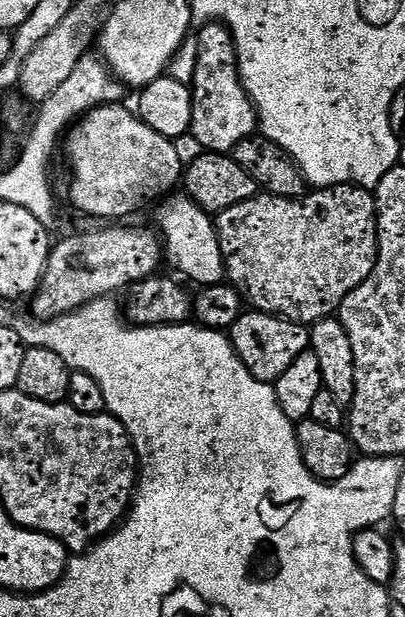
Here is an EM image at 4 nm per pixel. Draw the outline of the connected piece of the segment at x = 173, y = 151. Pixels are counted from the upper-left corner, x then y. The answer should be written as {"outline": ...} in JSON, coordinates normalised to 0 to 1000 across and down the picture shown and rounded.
{"outline":[[[309,169],[240,172],[207,186],[168,212],[156,243],[170,254],[170,276],[180,290],[170,295],[170,321],[190,340],[230,353],[309,357],[316,347],[338,347],[356,334],[375,335],[390,324],[425,316],[452,288],[452,261],[437,245],[440,232],[393,220],[356,194]]]}

